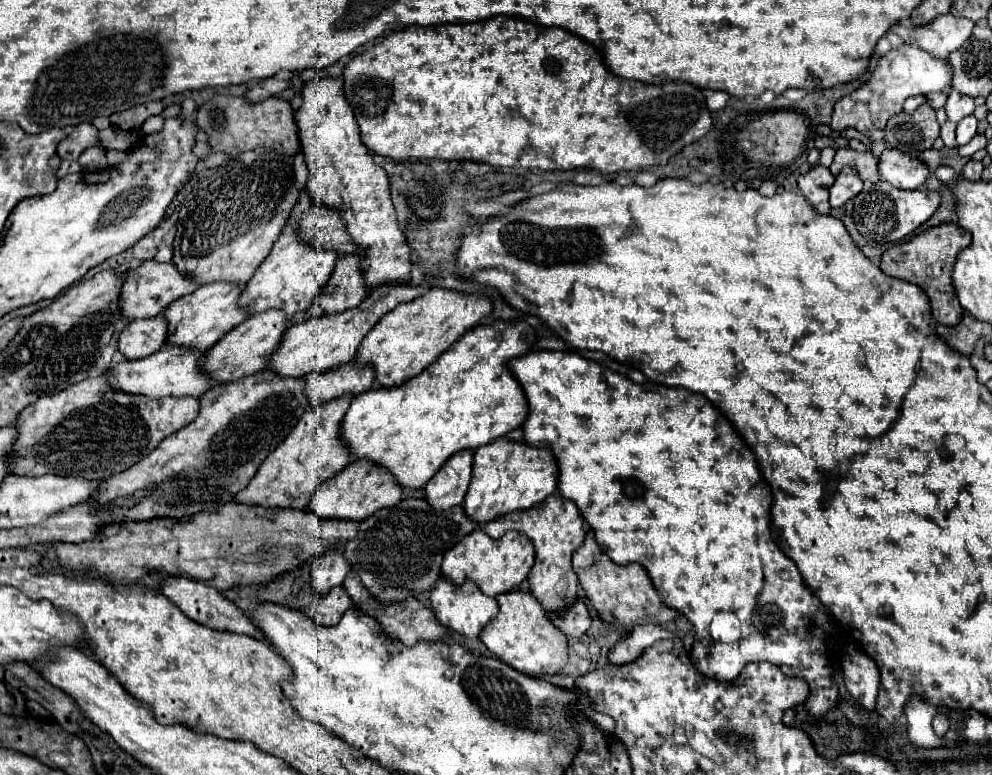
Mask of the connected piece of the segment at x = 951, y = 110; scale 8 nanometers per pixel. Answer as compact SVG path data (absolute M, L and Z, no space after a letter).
M950 91L948 93L948 101L946 101L946 115L948 115L948 121L962 121L964 117L972 115L974 113L974 99L972 97L966 97L958 91Z

